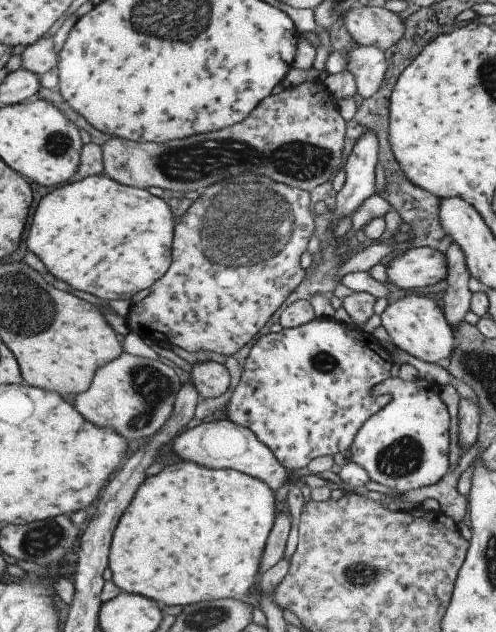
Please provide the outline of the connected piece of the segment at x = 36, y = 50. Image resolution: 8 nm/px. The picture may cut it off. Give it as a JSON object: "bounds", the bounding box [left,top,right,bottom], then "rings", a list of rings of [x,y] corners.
{"bounds":[20,37,57,76],"rings":[[[53,37],[39,38],[20,53],[21,68],[33,72],[36,76],[45,75],[47,71],[57,67],[56,53]]]}

